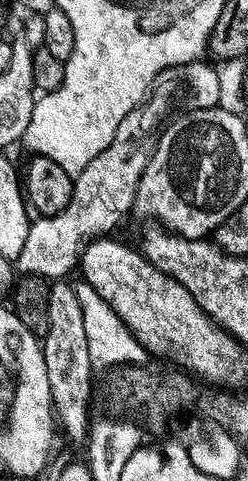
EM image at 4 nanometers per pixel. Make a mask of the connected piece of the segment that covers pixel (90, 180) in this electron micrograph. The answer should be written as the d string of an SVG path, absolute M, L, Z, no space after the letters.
M207 60L197 62L186 62L177 64L173 68L165 68L161 75L162 81L167 81L163 87L160 85L155 93L144 101L142 106L133 108L125 120L121 120L121 125L117 127L117 136L101 152L101 156L95 157L85 168L85 172L74 175L73 196L69 204L57 216L48 218L39 216L32 221L29 228L29 236L26 237L25 246L17 259L17 270L23 276L38 276L48 280L63 280L68 277L67 273L71 269L80 265L83 257L83 249L94 242L96 238L101 238L112 233L111 230L123 217L132 213L137 196L137 184L141 184L141 176L151 159L151 153L155 151L155 145L159 143L159 137L163 134L165 123L168 121L167 113L175 110L176 115L190 114L192 110L213 110L220 105L223 93L221 92L221 80L218 69L214 65L210 66Z

